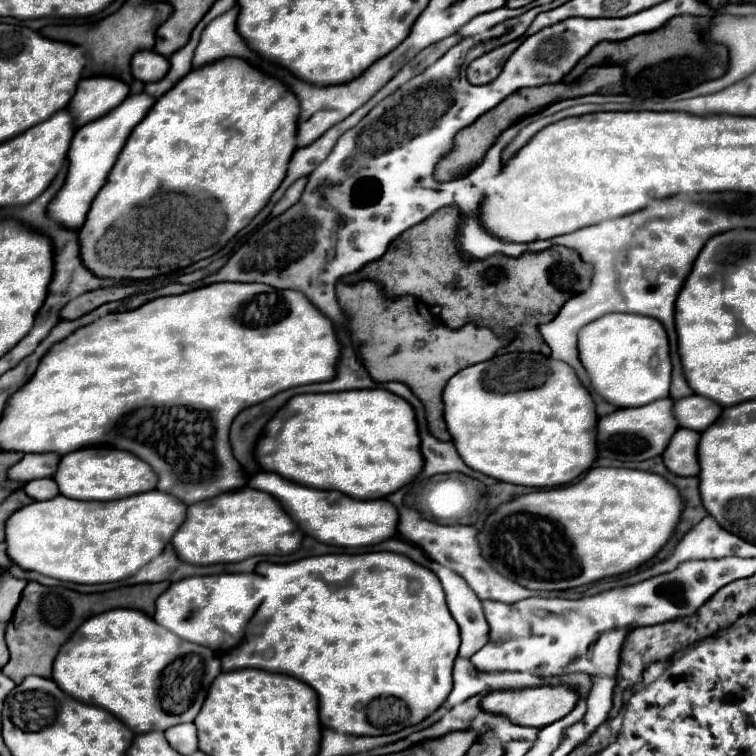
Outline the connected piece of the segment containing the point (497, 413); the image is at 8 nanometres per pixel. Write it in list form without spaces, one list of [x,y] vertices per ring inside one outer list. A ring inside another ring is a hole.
[[[505,353],[453,375],[443,389],[443,417],[463,463],[493,479],[525,487],[559,487],[575,481],[597,459],[597,415],[575,371],[539,353]]]

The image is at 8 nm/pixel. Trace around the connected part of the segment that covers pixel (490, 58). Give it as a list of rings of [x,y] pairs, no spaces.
[[[517,39],[513,43],[507,43],[507,45],[501,45],[493,51],[489,51],[487,55],[475,59],[469,67],[467,67],[467,79],[469,83],[473,85],[487,85],[491,83],[503,69],[505,61],[511,57],[511,53],[521,45],[523,39]]]

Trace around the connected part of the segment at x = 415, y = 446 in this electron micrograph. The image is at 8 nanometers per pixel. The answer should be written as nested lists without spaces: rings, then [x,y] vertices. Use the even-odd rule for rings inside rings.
[[[379,387],[291,397],[263,427],[253,455],[263,471],[273,471],[293,483],[313,489],[335,489],[353,499],[387,497],[413,481],[423,467],[417,423],[411,405],[405,399],[399,399],[399,395]]]

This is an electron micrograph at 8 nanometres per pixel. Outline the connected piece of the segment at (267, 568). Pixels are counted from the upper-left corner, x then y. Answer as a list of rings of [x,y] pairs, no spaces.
[[[381,551],[381,553],[359,553],[359,555],[349,555],[349,553],[317,555],[317,557],[305,557],[305,559],[287,563],[287,565],[259,563],[255,567],[255,573],[263,575],[263,579],[265,579],[259,583],[259,591],[263,597],[262,603],[255,611],[253,619],[249,621],[245,639],[221,657],[223,671],[255,667],[255,669],[265,669],[271,673],[287,673],[291,677],[305,681],[309,687],[315,689],[315,693],[319,697],[321,725],[331,727],[339,733],[349,733],[349,735],[383,735],[383,733],[401,731],[401,729],[405,729],[409,725],[417,725],[419,721],[429,717],[447,699],[449,691],[453,689],[451,671],[453,671],[453,661],[459,651],[459,627],[451,619],[451,613],[447,609],[441,581],[427,567],[421,567],[419,563],[415,563],[409,557],[403,557],[399,553]]]

